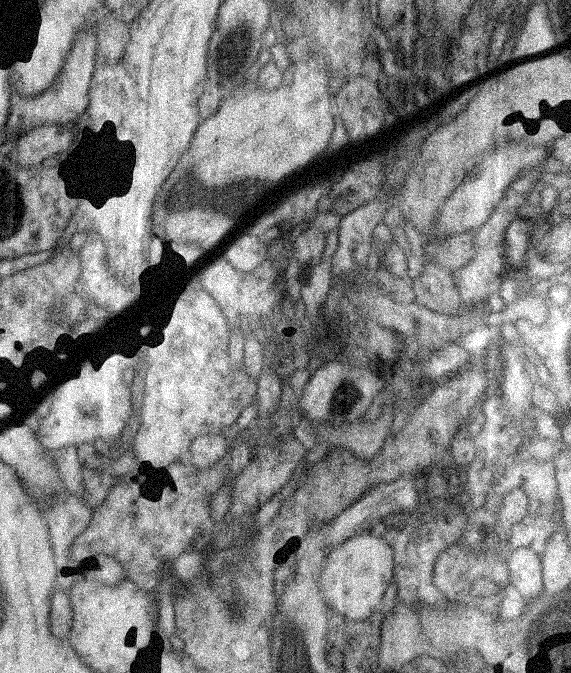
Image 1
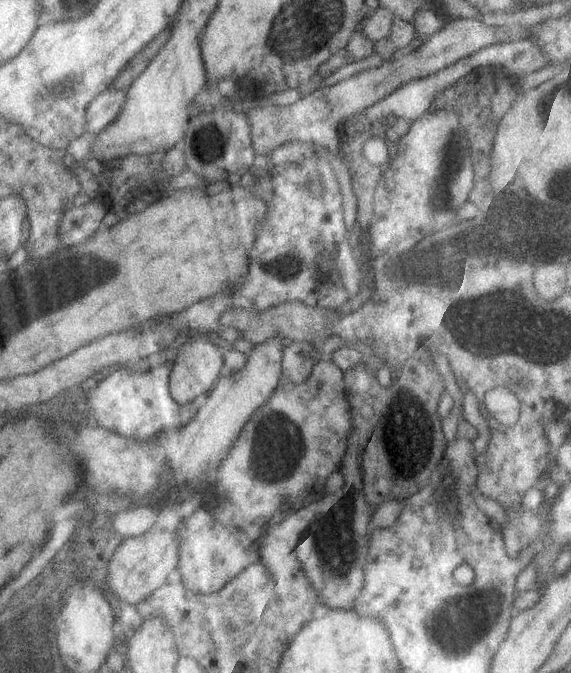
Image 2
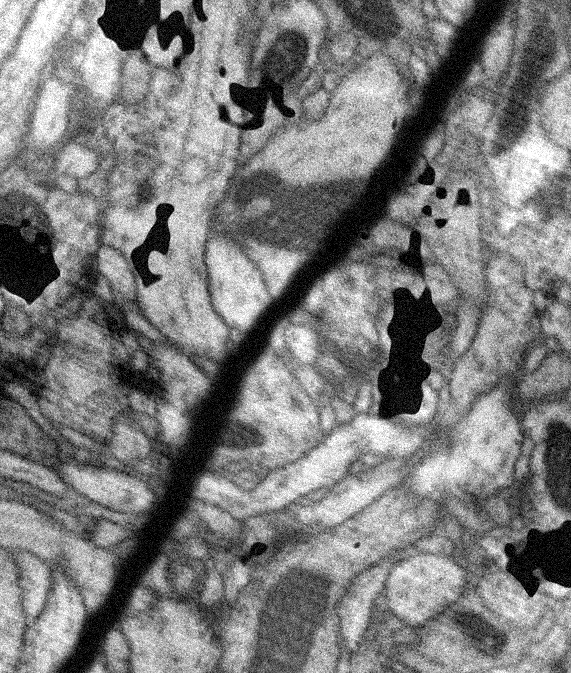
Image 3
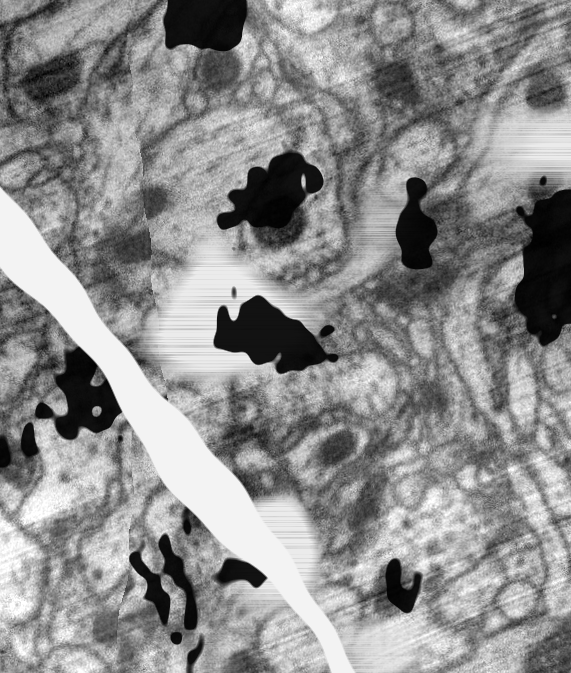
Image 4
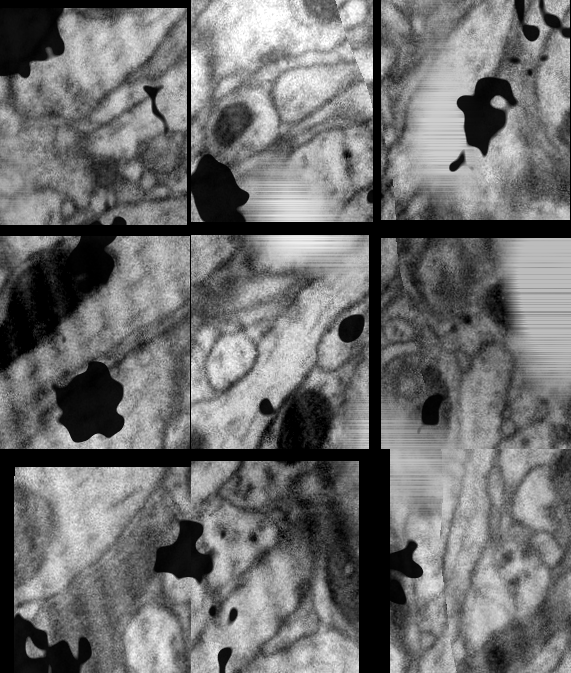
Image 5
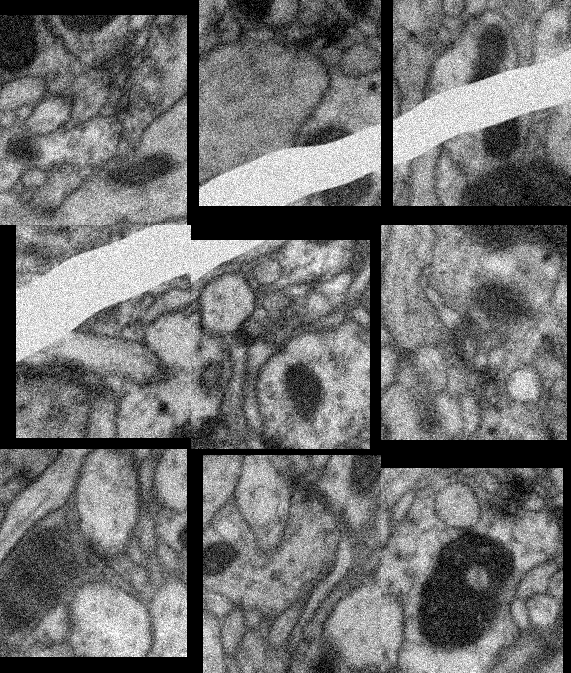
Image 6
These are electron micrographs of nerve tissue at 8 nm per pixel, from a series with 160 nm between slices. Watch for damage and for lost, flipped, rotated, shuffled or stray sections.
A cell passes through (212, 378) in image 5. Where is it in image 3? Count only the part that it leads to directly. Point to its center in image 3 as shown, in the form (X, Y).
(239, 295)

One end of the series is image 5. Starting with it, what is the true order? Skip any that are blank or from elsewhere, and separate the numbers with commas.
5, 2, 6, 4, 1, 3

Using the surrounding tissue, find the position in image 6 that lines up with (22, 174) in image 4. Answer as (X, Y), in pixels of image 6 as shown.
(62, 110)

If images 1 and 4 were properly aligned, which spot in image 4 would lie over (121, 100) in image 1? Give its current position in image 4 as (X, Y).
(113, 127)

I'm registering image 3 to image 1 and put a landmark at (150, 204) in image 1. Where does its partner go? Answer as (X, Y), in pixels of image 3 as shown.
(189, 233)

